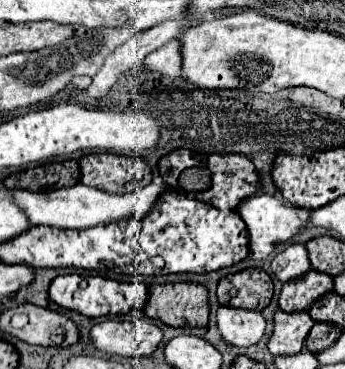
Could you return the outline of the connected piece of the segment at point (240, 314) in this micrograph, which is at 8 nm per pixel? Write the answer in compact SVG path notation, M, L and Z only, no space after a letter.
M222 306L216 314L218 328L222 338L240 348L248 348L260 342L266 330L266 320L260 312L248 312L242 308L226 308Z

